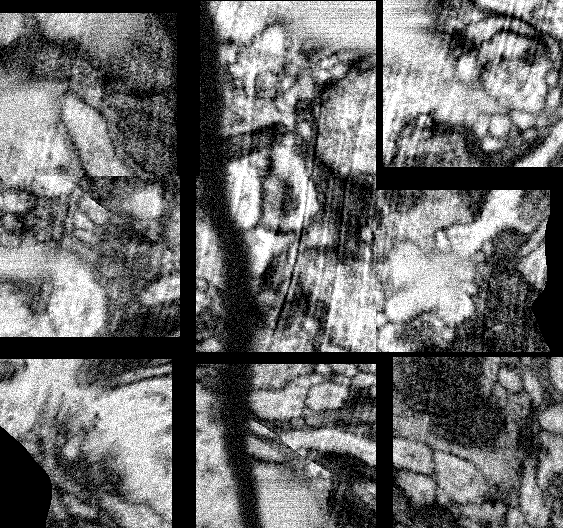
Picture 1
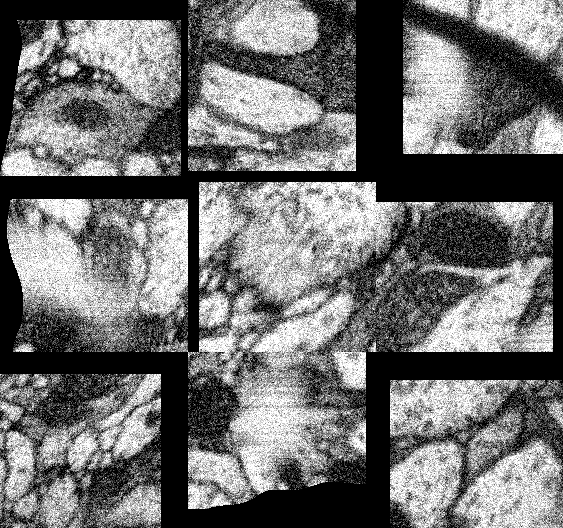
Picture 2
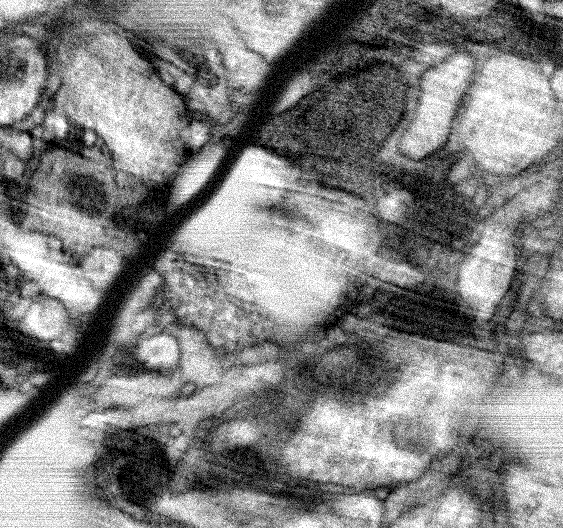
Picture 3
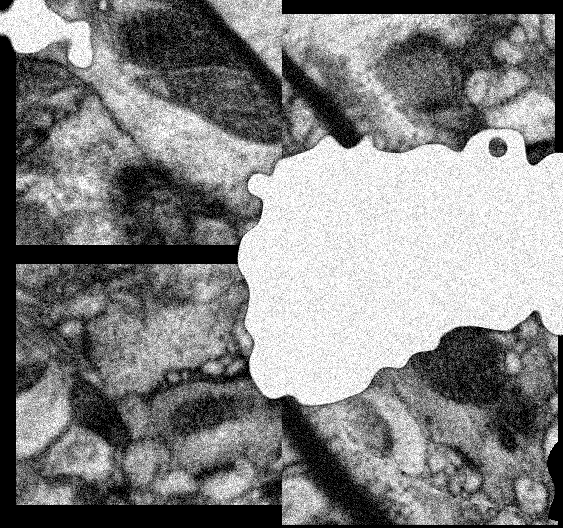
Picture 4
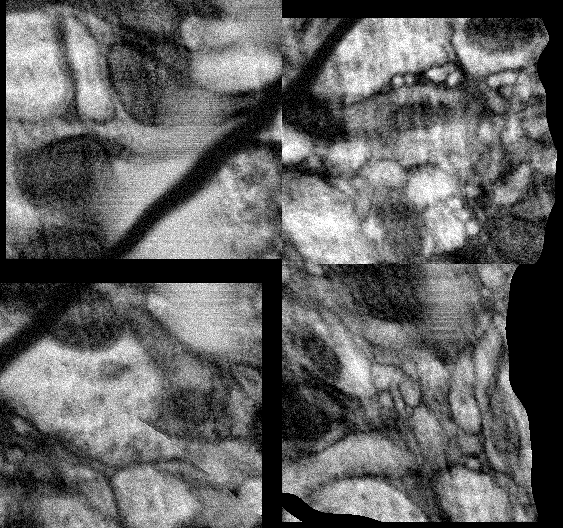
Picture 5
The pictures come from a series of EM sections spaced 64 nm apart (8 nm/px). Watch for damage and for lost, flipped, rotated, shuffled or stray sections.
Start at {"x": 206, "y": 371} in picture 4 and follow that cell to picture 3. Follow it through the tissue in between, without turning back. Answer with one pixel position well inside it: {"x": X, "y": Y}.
{"x": 56, "y": 122}

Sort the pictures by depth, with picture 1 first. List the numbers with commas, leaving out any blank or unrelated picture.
1, 3, 2, 5, 4

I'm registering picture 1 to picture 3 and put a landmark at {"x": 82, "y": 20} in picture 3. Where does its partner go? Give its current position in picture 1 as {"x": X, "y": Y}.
{"x": 433, "y": 16}

